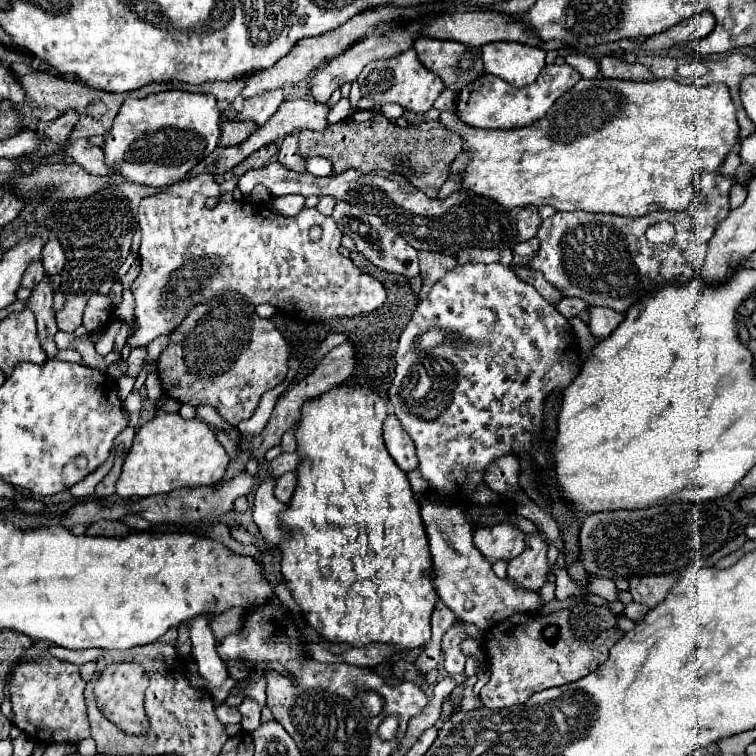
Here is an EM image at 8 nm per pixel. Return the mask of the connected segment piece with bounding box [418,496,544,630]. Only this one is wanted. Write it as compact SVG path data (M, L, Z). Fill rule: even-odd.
M422 496L418 500L422 504L420 512L430 542L433 568L438 570L434 588L438 598L456 614L456 618L472 622L480 630L486 630L502 618L510 616L510 612L538 612L544 606L540 592L526 592L526 588L518 588L510 578L494 576L488 560L474 548L472 524L460 508L438 508L438 504L434 506L434 502L430 504L430 500Z

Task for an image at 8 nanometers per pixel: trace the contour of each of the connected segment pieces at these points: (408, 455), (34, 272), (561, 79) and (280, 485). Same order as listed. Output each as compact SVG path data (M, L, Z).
M388 414L386 422L384 422L384 442L386 442L390 456L400 466L400 470L412 472L418 468L414 444L408 438L408 434L402 430L402 426L394 414Z
M38 260L38 262L34 262L34 264L24 272L24 276L22 276L22 286L28 288L28 290L32 290L42 278L44 278L44 268L42 268L42 260Z
M568 64L546 66L542 70L542 74L538 76L538 80L530 86L524 86L524 88L514 88L498 76L482 74L474 84L470 84L468 88L464 88L460 92L456 114L464 124L476 126L476 128L522 128L522 126L530 126L536 120L540 120L542 116L546 116L546 112L552 108L552 104L564 92L568 92L580 78L582 76Z
M286 472L286 474L282 474L282 476L276 480L274 496L276 496L280 502L288 504L290 498L292 498L294 486L296 486L296 472Z

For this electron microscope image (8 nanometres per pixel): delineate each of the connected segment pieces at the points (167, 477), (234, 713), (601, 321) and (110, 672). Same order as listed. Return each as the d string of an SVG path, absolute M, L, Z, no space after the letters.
M164 398L156 402L156 416L146 422L134 436L134 444L122 466L122 474L116 482L116 494L120 498L166 494L178 488L208 486L222 480L228 468L228 454L216 440L214 432L200 418L184 420L178 412L166 412Z
M224 704L216 706L216 716L218 716L218 720L220 720L224 726L228 726L228 724L240 724L238 714L240 714L238 708L230 708L230 706L224 706Z
M590 308L590 332L596 336L596 338L608 338L616 328L618 324L624 320L624 314L620 312L614 312L610 308Z
M114 664L108 666L98 682L96 682L96 698L98 698L98 708L106 714L110 722L114 722L118 728L122 728L128 734L142 734L148 728L148 718L142 708L144 700L144 690L148 686L148 676L142 666L136 664Z

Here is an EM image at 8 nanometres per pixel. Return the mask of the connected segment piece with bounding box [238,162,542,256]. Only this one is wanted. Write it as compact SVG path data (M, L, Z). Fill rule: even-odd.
M272 162L260 170L250 170L238 180L240 192L248 198L250 192L258 186L266 186L272 196L284 196L284 194L302 194L302 196L334 196L336 200L346 200L364 212L376 214L394 232L398 232L412 248L416 250L426 250L426 252L442 252L454 256L462 248L514 248L520 242L528 242L530 238L536 236L536 230L540 226L540 216L534 206L532 208L514 208L506 210L498 202L484 198L484 196L474 196L474 192L458 190L450 194L448 198L428 198L424 192L418 192L412 184L408 184L406 178L394 172L378 170L378 172L356 172L348 170L338 176L326 176L318 178L308 172L298 174L282 168L282 164Z

